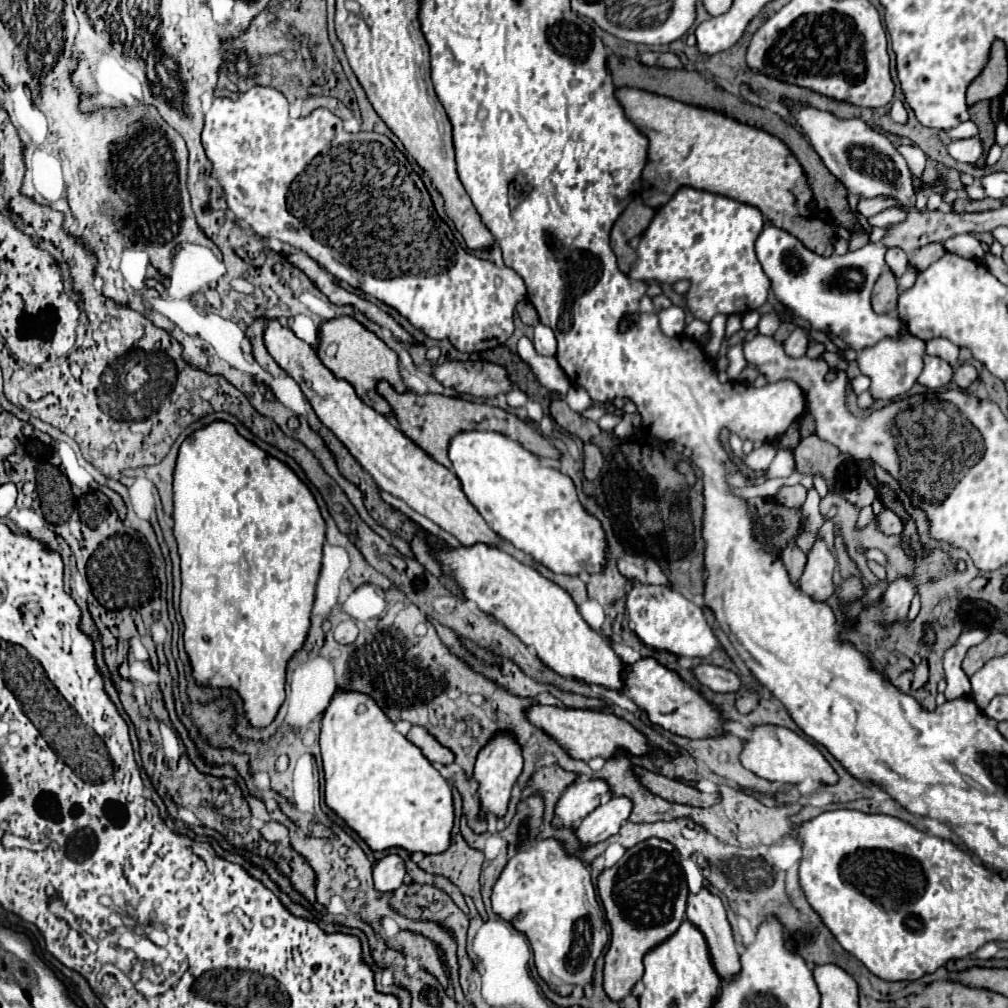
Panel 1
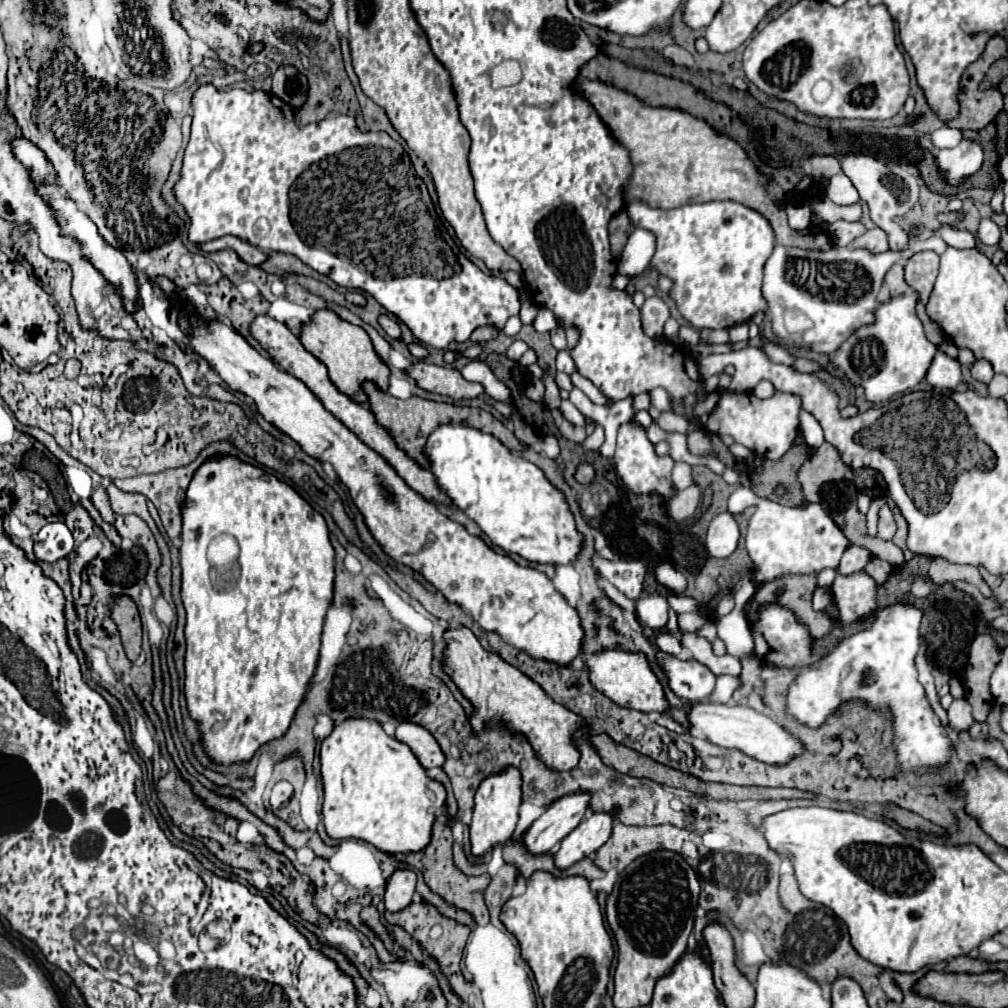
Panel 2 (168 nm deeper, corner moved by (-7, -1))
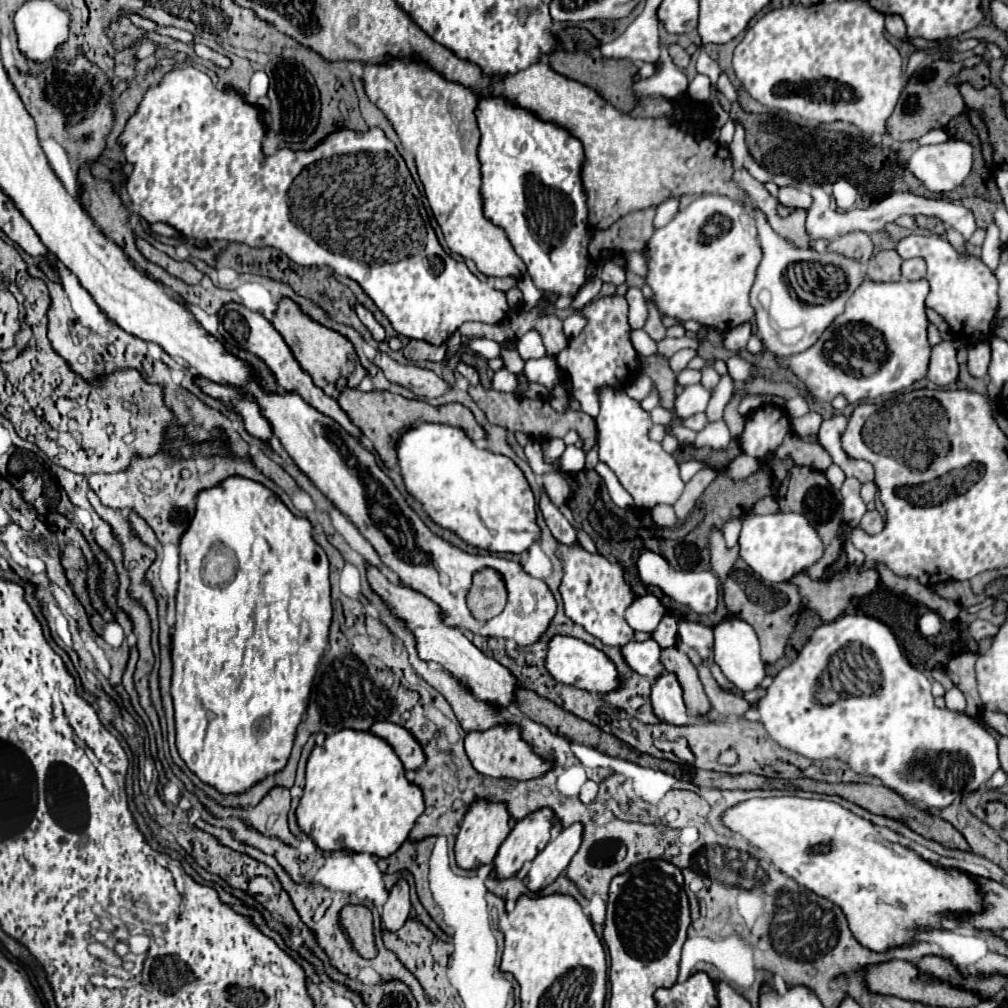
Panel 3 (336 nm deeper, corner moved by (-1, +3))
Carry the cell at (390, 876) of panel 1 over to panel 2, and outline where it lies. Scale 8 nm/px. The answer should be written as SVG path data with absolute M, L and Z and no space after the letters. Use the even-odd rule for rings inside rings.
M408 868L396 870L386 882L386 910L398 912L412 902L416 890L416 874Z

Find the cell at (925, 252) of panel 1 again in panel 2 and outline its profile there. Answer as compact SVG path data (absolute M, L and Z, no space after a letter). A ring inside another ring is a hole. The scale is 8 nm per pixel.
M918 252L904 266L906 282L920 294L924 306L928 303L934 280L938 276L938 264L940 256L936 252Z

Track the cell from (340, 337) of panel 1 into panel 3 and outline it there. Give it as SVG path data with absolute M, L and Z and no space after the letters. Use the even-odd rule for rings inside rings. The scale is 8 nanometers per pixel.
M282 298L278 302L278 308L274 310L274 318L270 322L278 330L278 334L284 338L288 348L292 350L300 368L312 378L314 386L318 386L330 398L338 398L338 390L334 384L340 376L346 378L348 388L356 388L360 384L360 380L366 376L366 370L358 362L358 356L356 356L352 344L346 338L342 338L338 332L332 332L332 330L312 322L308 316L304 316L300 312L300 308L292 300Z

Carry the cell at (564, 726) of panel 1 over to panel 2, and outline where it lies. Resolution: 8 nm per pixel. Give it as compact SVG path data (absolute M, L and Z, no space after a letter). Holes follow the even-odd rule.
M452 628L444 634L444 640L448 644L444 670L452 676L462 694L474 702L474 714L470 718L474 732L482 730L482 724L494 724L500 720L512 732L524 734L546 766L560 772L578 766L580 750L574 744L574 736L576 732L586 730L586 718L566 710L566 706L554 702L518 668L506 664L498 654L484 650L468 628Z

